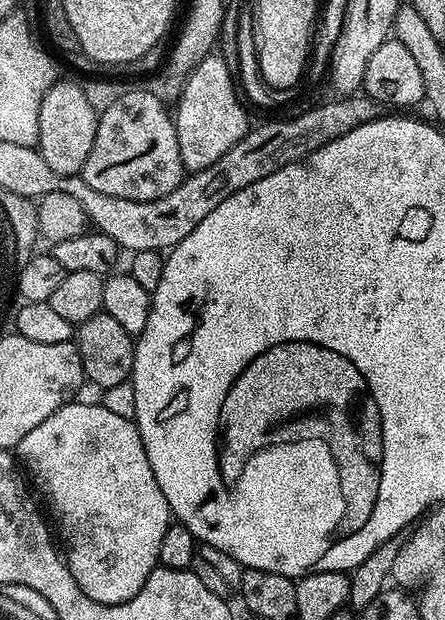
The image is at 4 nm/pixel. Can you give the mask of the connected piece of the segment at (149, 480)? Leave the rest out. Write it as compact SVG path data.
M68 402L61 409L61 417L63 416L64 424L63 444L55 444L55 435L59 432L58 424L60 417L53 415L45 418L40 425L37 425L33 430L29 430L21 438L23 442L22 457L26 457L27 464L31 465L31 468L34 468L35 472L38 473L38 479L45 486L45 491L50 492L50 496L54 497L54 502L58 505L59 511L65 514L65 523L72 538L72 542L65 547L65 559L79 589L89 598L93 598L95 604L121 604L133 599L137 593L143 591L149 574L159 564L161 538L165 538L165 530L170 528L173 523L171 507L165 498L165 494L161 494L161 486L157 486L157 478L153 474L153 470L149 466L149 458L145 454L143 439L139 437L139 430L135 427L134 423L128 417L126 420L121 413L114 412L111 408L102 408L99 404L75 403Z

